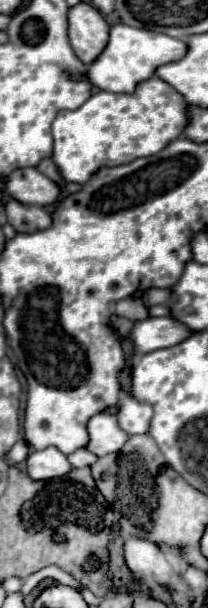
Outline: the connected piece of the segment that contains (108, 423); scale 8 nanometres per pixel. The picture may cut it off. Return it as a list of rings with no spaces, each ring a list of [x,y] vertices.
[[[103,411],[91,417],[87,423],[87,429],[91,437],[87,449],[99,457],[107,453],[117,453],[129,439],[129,435],[119,427],[115,413],[109,413],[109,411]]]

